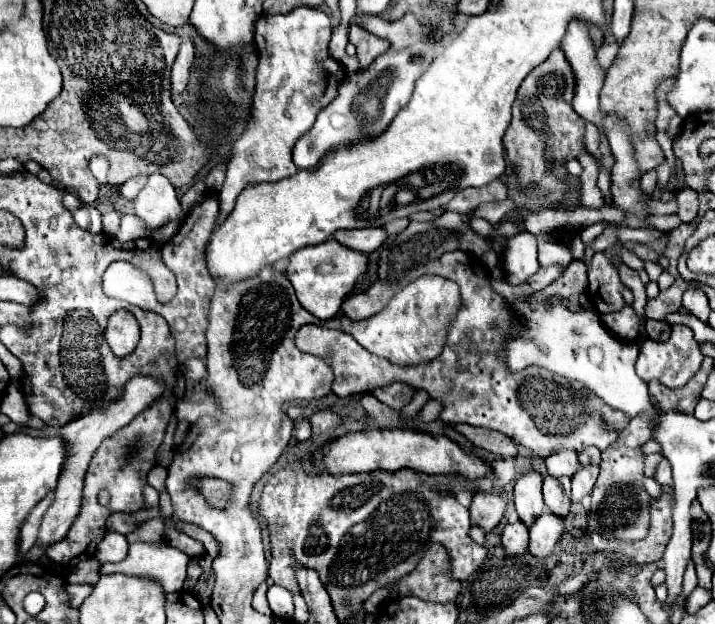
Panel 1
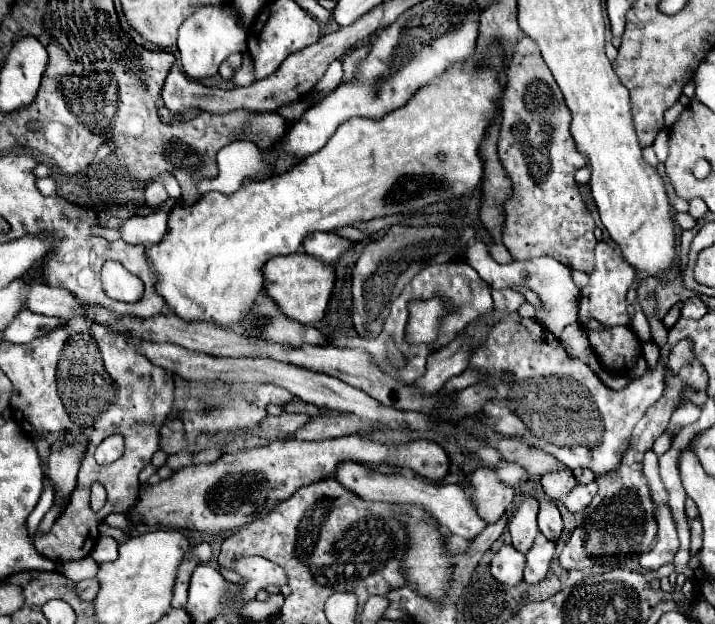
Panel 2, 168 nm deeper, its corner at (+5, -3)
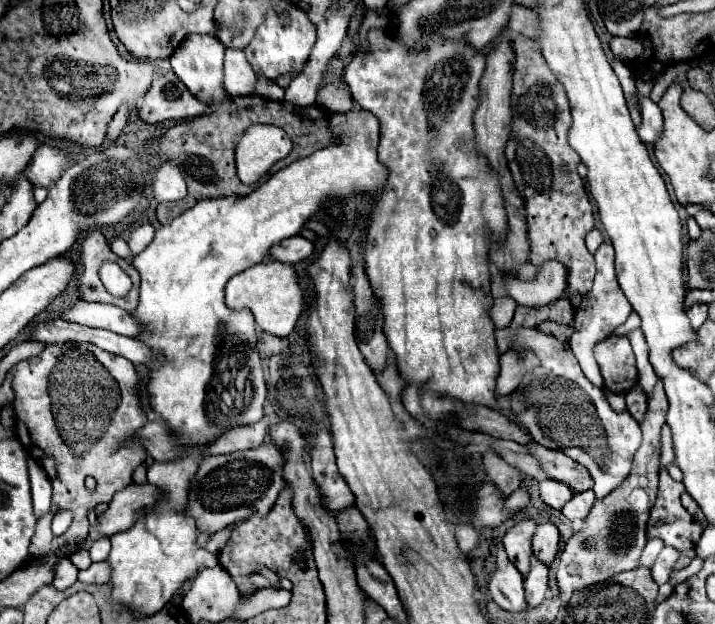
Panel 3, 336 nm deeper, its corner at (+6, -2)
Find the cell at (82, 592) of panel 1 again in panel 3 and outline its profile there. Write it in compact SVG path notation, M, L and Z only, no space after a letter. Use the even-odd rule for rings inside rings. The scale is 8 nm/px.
M96 562L92 564L88 570L82 570L78 576L80 582L86 584L104 584L110 580L110 566L108 562Z

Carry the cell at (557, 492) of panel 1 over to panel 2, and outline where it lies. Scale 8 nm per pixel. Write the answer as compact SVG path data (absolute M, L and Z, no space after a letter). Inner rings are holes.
M551 499L539 503L539 531L541 531L549 541L557 541L557 539L561 537L563 521L561 521L559 509L555 507L555 503L553 503Z

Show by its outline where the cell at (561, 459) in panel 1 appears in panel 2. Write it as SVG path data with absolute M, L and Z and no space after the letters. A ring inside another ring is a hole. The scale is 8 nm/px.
M563 467L563 471L555 471L551 475L541 477L541 487L543 487L545 495L555 501L565 497L575 485L577 485L577 481L575 481L571 469L567 469L567 467Z

